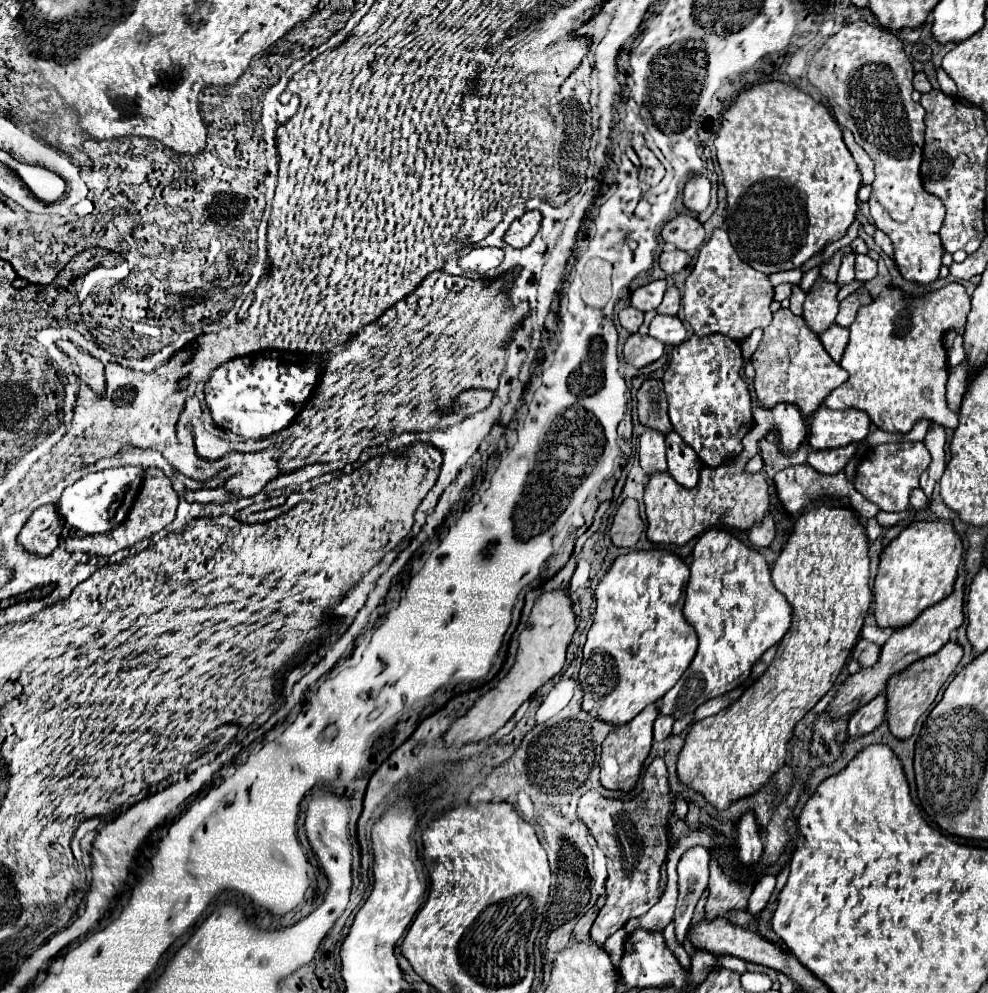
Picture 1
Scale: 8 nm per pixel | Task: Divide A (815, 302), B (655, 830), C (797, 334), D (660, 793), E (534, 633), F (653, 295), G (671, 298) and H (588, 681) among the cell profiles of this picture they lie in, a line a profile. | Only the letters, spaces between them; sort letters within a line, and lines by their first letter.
A
B D
C
E
F
G
H

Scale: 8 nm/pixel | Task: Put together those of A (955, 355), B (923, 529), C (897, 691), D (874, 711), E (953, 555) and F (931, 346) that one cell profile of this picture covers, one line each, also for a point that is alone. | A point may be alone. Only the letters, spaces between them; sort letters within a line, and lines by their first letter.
A
B E
C
D
F

